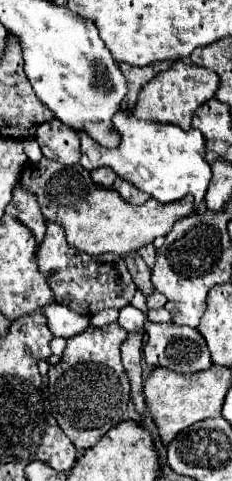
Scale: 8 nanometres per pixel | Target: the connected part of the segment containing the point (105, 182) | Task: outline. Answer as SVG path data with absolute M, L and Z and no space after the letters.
M96 168L96 170L92 170L90 174L92 174L92 182L94 182L94 186L98 186L98 188L100 188L100 186L110 188L112 182L114 182L114 178L116 178L114 170L110 170L110 168Z

